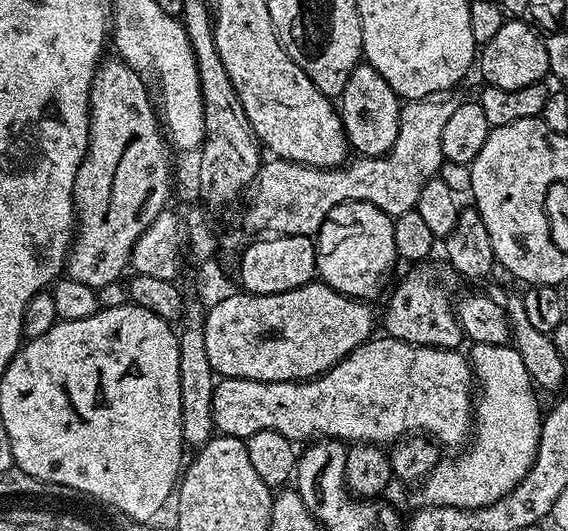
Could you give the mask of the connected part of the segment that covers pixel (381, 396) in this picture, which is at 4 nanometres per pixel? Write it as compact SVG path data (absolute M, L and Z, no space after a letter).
M369 339L326 374L303 382L268 383L246 377L217 379L212 389L211 405L215 431L225 436L246 438L258 430L270 429L278 430L278 434L293 442L322 435L344 442L379 446L391 445L409 434L423 434L440 446L445 444L455 449L463 445L474 424L474 377L469 357L465 353L463 356L463 351L451 348L425 348L404 344L401 340L383 339Z

